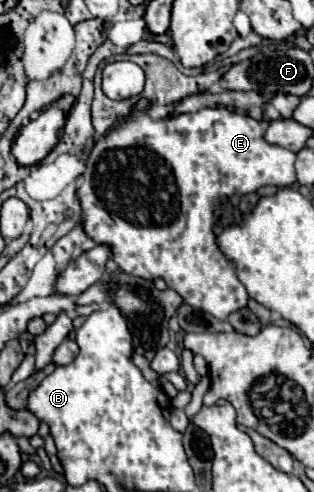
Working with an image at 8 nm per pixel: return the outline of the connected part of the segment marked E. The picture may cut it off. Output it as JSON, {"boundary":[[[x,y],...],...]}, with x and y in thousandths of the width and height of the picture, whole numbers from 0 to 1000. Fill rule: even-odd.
{"boundary":[[[455,203],[443,207],[443,220],[430,224],[430,236],[417,236],[417,244],[392,244],[392,252],[379,252],[379,260],[366,260],[366,268],[328,276],[328,285],[309,285],[303,297],[283,309],[277,321],[277,341],[258,358],[245,394],[258,402],[258,419],[264,419],[264,439],[271,439],[271,472],[277,480],[290,480],[309,496],[354,496],[360,504],[360,528],[373,533],[373,541],[424,561],[462,565],[462,569],[494,569],[494,565],[519,565],[532,573],[538,585],[551,585],[557,593],[570,593],[583,602],[583,614],[646,630],[697,650],[723,650],[729,638],[755,634],[761,626],[780,626],[793,614],[793,598],[780,589],[780,581],[755,569],[748,561],[748,541],[697,512],[691,492],[685,492],[685,476],[678,476],[678,455],[685,455],[682,429],[701,411],[717,409],[742,394],[793,394],[825,386],[831,378],[927,378],[939,370],[939,309],[895,301],[895,297],[863,297],[838,285],[838,268],[850,264],[857,248],[844,244],[806,244],[793,236],[761,236],[755,228],[736,228],[723,220],[646,220],[634,228],[615,232],[570,232],[551,240],[513,240],[513,244],[481,244],[468,236],[468,211],[455,211]]]}

